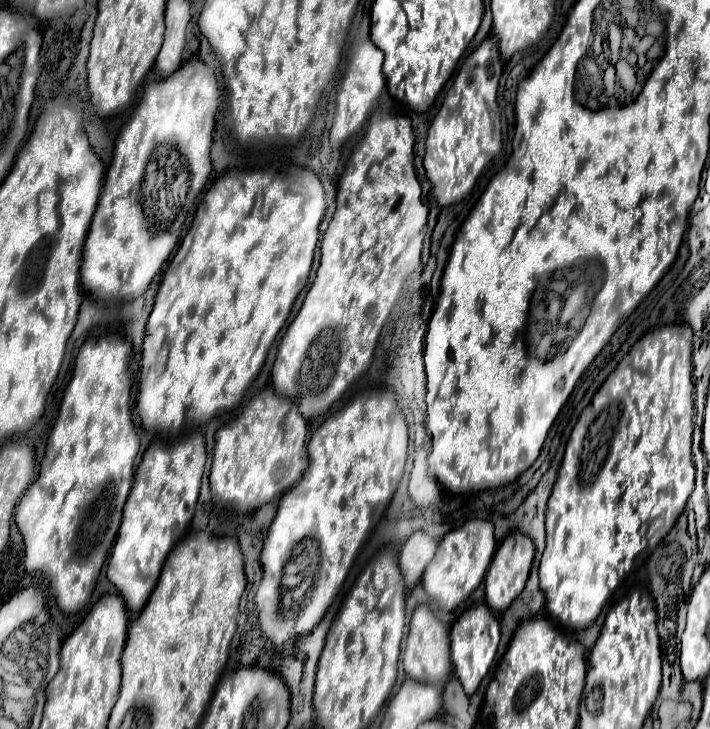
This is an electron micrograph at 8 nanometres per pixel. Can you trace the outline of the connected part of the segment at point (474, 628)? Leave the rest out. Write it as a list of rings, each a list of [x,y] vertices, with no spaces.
[[[482,603],[470,605],[452,625],[450,629],[450,651],[452,651],[452,665],[454,665],[454,675],[458,677],[462,689],[472,695],[480,681],[484,679],[484,675],[488,673],[492,659],[496,655],[498,649],[498,641],[500,641],[500,623],[498,617]]]

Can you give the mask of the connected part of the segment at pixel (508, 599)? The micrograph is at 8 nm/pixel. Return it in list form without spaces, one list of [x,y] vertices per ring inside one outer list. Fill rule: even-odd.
[[[512,531],[498,547],[490,569],[484,577],[484,587],[486,587],[486,605],[494,611],[494,613],[502,613],[524,589],[530,567],[532,567],[532,559],[534,559],[534,543],[528,535],[520,533],[520,531]]]

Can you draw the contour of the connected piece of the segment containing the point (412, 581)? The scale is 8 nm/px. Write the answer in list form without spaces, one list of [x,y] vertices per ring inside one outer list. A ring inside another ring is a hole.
[[[416,531],[400,549],[400,571],[406,587],[412,589],[422,577],[426,565],[432,561],[438,543],[424,531]]]

